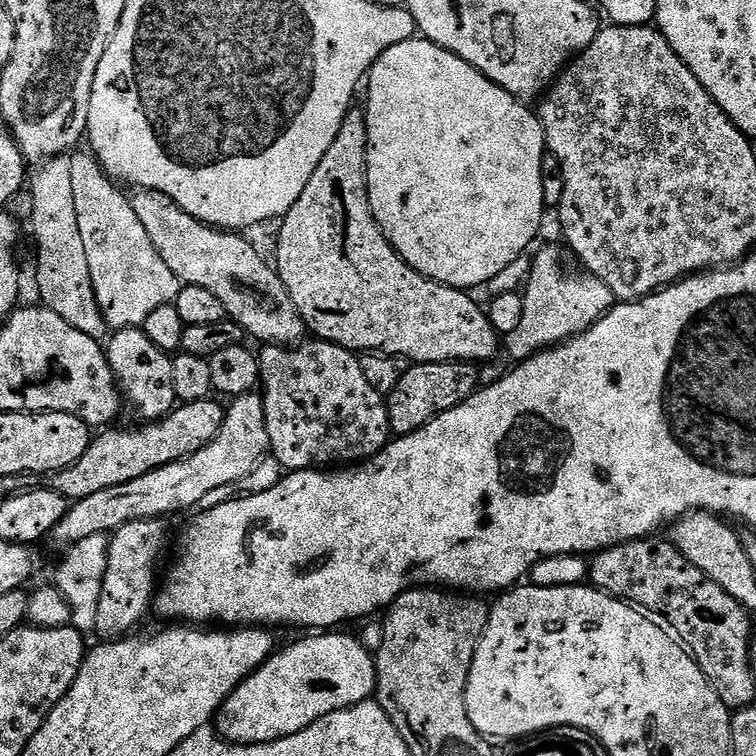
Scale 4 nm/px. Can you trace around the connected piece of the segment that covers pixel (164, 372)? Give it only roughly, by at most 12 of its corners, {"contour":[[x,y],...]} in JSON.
{"contour":[[143,327],[107,337],[108,365],[144,422],[178,401],[172,356]]}

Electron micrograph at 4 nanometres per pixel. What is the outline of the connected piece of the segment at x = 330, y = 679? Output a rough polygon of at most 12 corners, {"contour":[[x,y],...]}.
{"contour":[[324,630],[273,652],[214,727],[265,744],[376,691],[373,653]]}

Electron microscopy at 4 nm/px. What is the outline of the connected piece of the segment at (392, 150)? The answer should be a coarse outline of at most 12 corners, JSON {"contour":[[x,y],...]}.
{"contour":[[398,40],[368,197],[418,274],[483,289],[544,224],[539,115]]}

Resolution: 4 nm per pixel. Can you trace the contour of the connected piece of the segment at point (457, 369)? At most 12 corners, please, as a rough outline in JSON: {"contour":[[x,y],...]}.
{"contour":[[472,362],[405,367],[387,393],[396,436],[414,434],[481,387]]}

